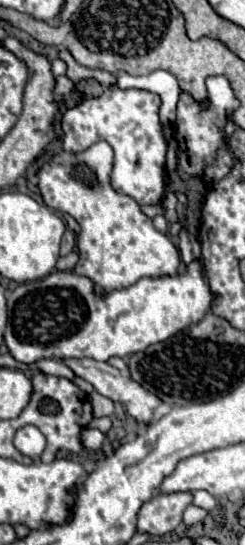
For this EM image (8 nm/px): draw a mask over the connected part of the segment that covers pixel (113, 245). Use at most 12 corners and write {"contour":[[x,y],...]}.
{"contour":[[112,149],[62,151],[38,171],[44,203],[80,223],[102,295],[178,275],[180,251],[112,189]]}

